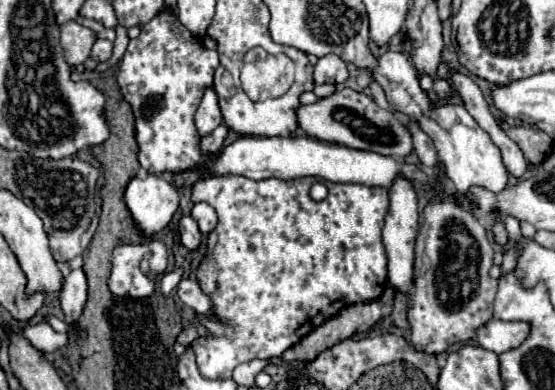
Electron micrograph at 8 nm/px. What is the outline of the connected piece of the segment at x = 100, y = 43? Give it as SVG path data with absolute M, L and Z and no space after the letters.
M96 39L96 43L92 45L92 57L100 63L100 61L108 61L110 55L112 55L112 41Z

